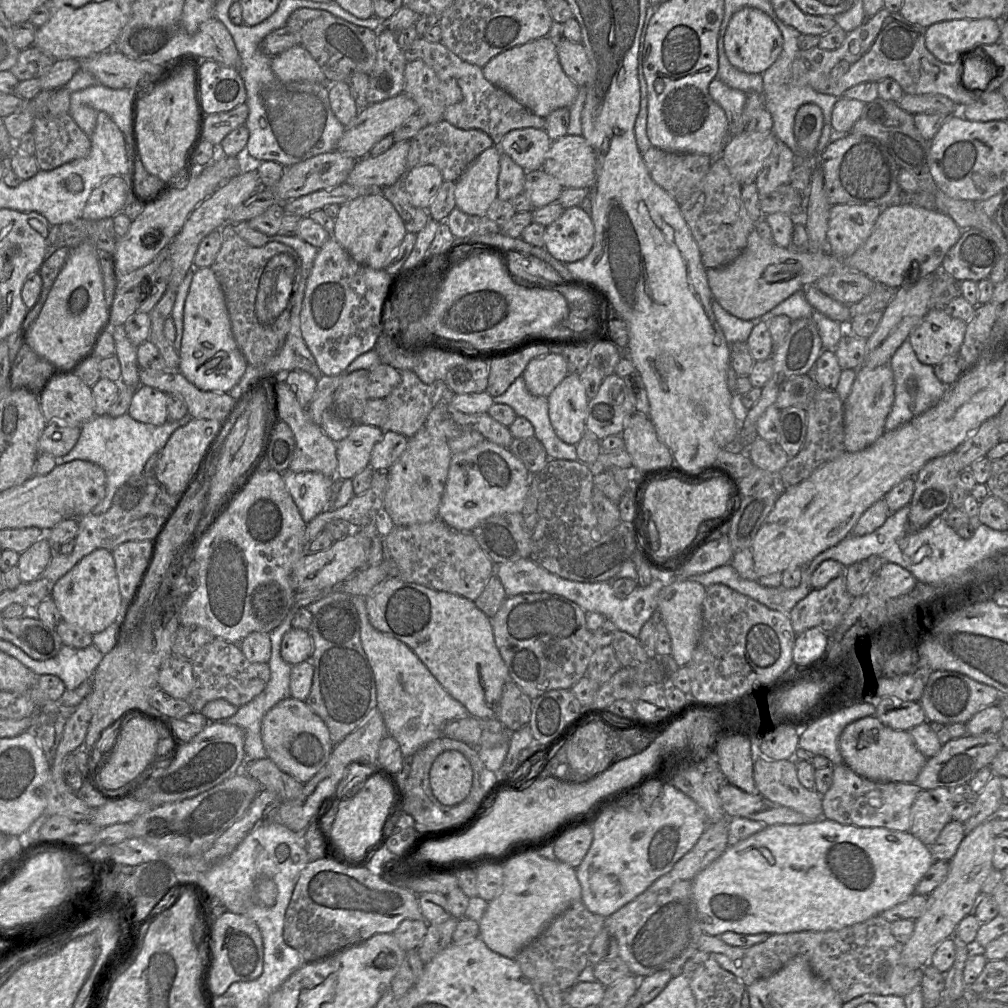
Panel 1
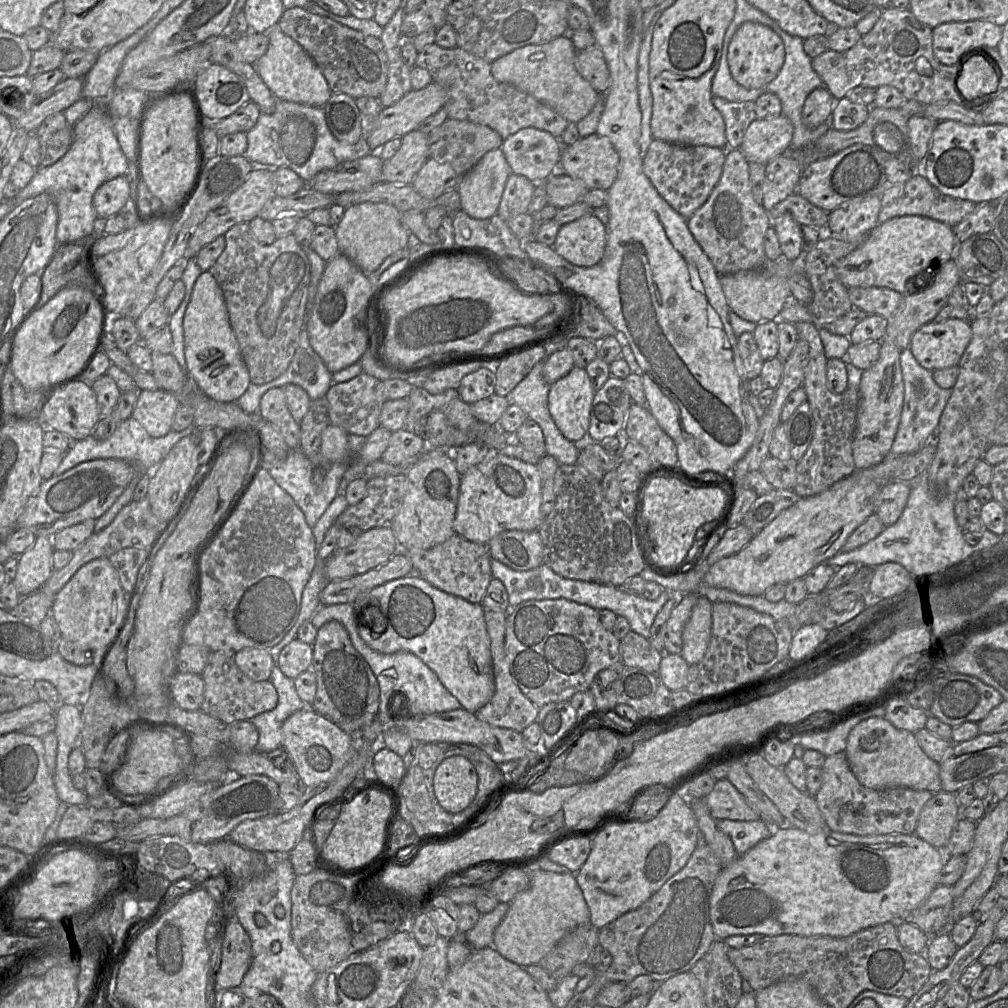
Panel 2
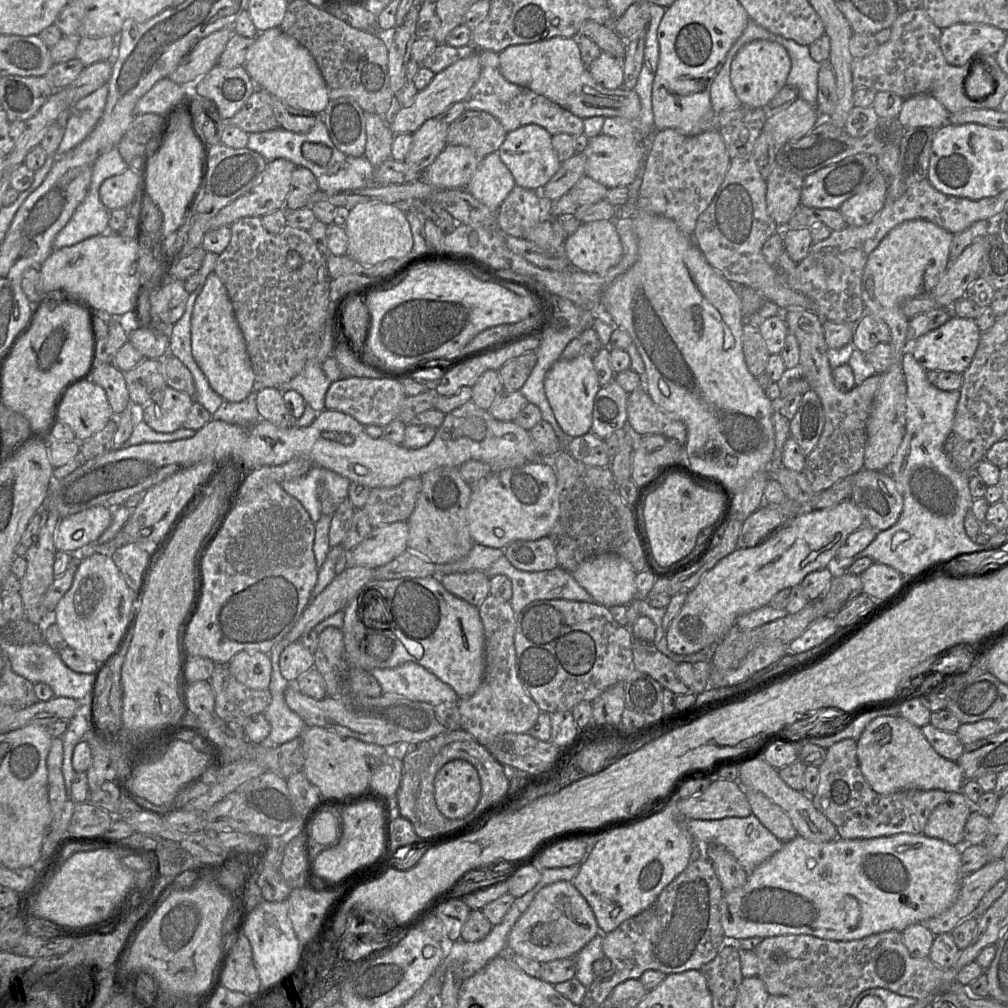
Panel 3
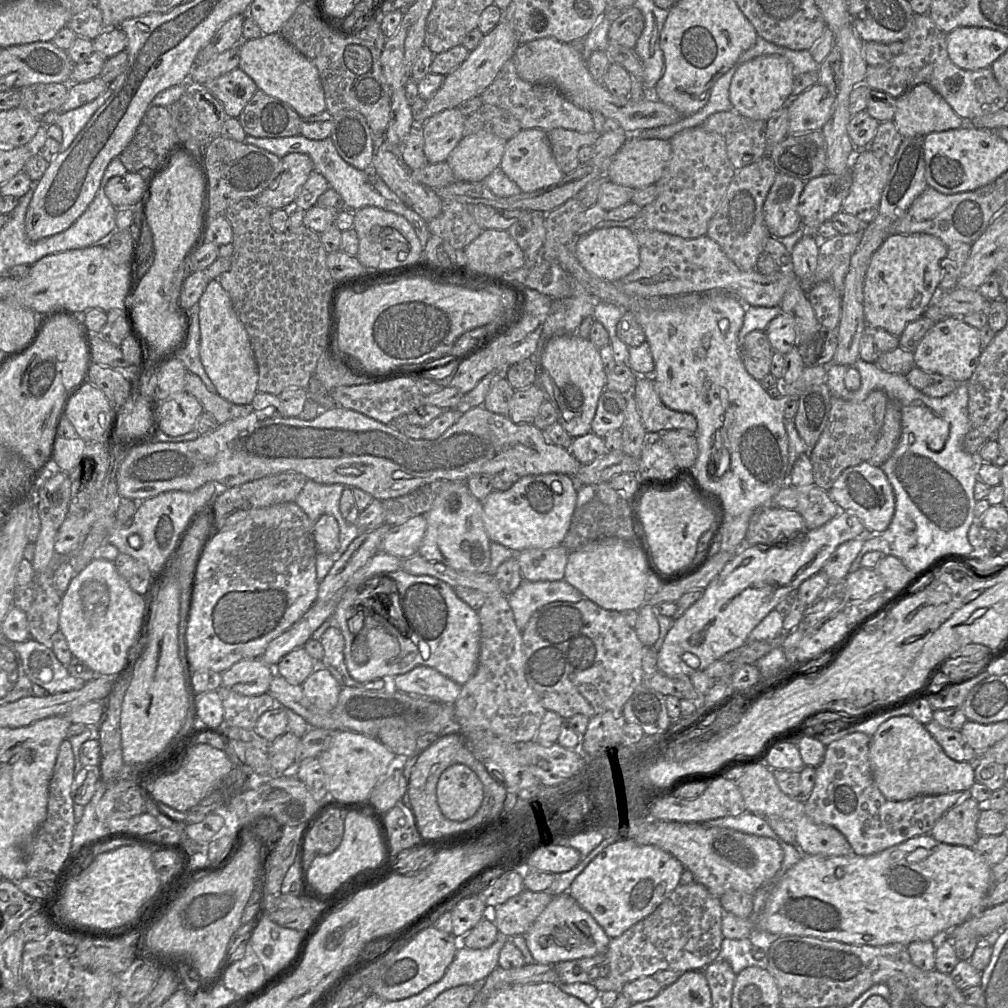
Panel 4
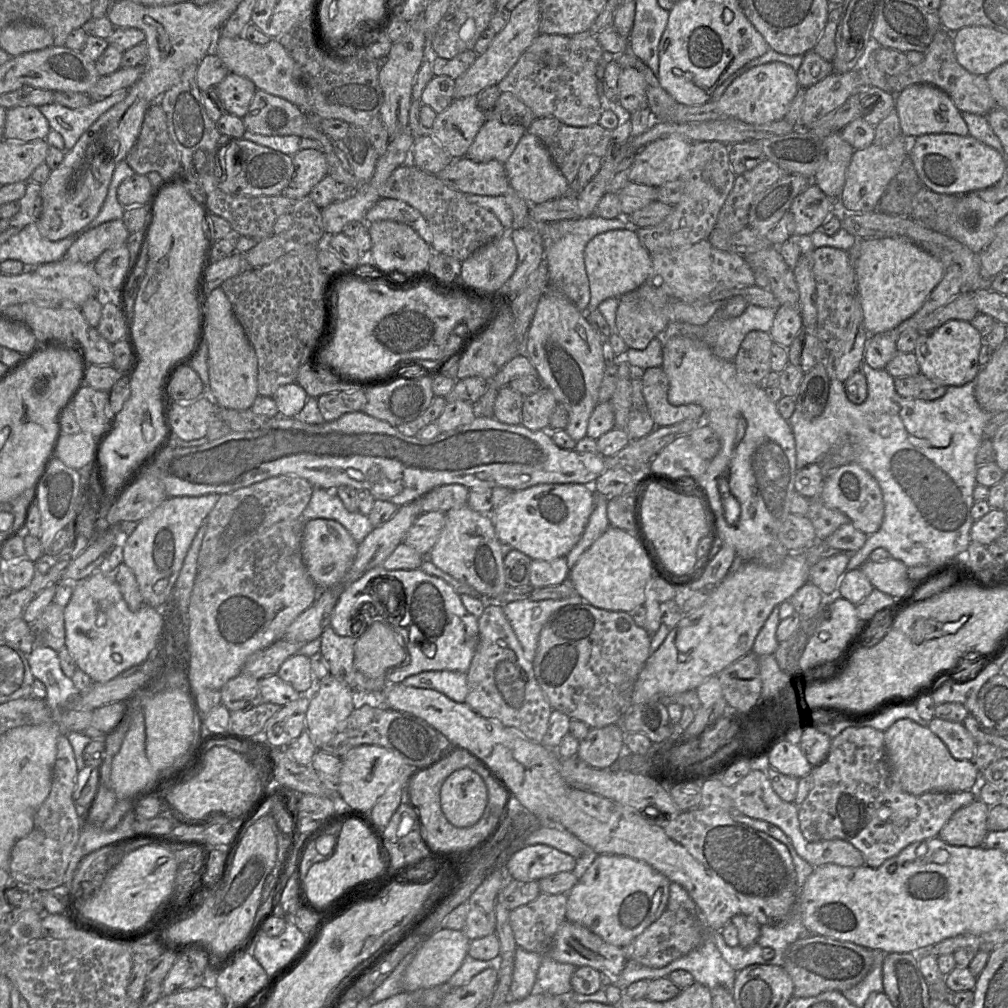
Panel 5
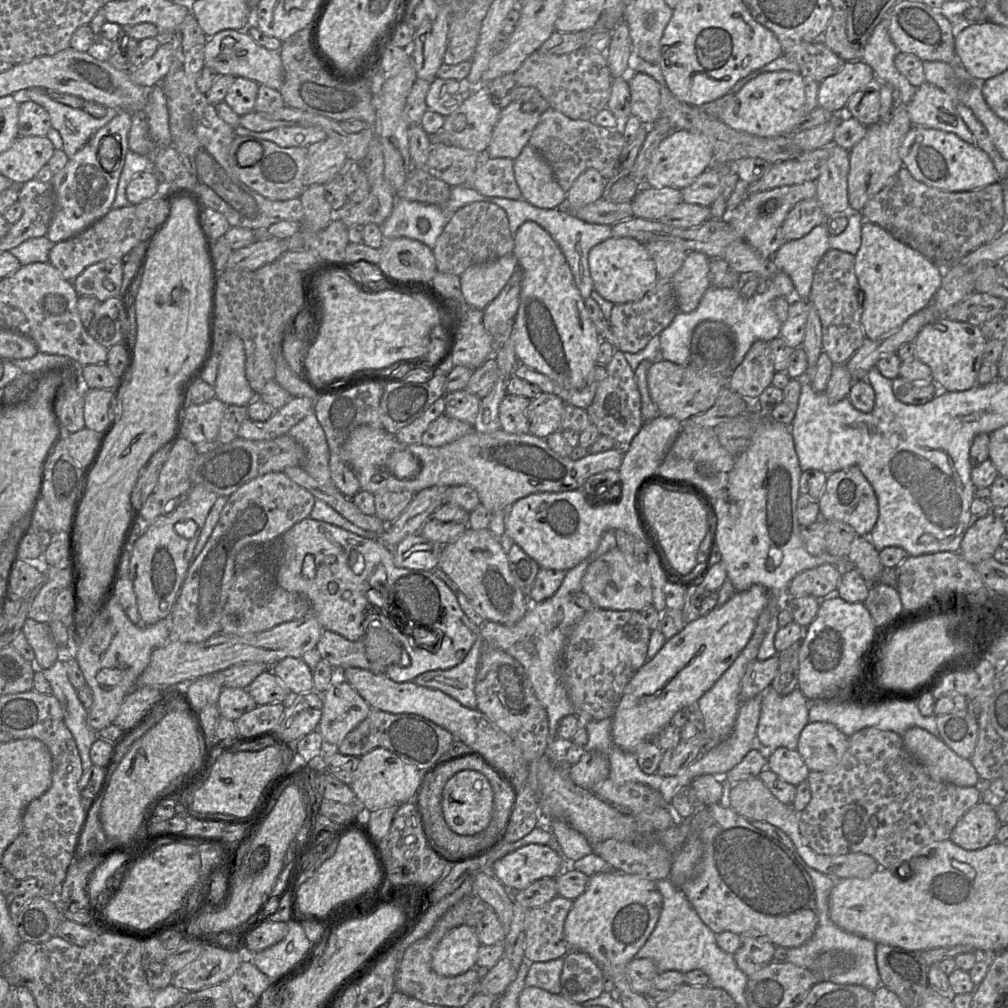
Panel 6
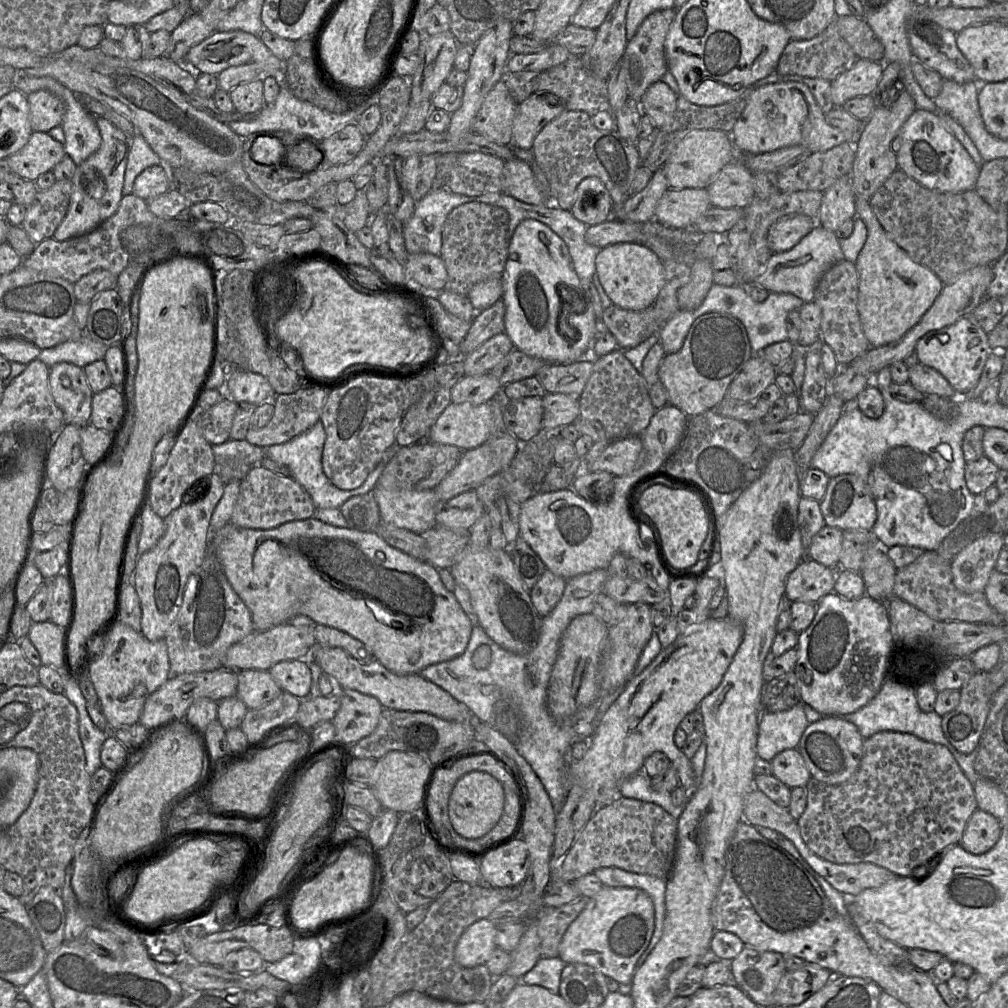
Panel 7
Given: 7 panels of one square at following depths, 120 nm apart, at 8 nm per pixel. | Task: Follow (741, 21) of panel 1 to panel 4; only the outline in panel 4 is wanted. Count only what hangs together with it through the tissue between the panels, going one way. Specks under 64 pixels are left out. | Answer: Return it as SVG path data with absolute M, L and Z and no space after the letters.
M778 54L755 57L743 63L732 77L729 87L732 110L750 119L767 121L775 111L786 106L792 99L793 81L793 66L787 58Z

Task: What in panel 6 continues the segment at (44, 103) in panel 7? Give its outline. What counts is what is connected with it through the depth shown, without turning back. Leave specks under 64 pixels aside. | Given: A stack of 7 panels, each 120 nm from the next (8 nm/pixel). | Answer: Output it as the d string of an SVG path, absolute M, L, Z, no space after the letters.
M21 100L18 110L18 136L46 136L52 128L48 112L31 100Z

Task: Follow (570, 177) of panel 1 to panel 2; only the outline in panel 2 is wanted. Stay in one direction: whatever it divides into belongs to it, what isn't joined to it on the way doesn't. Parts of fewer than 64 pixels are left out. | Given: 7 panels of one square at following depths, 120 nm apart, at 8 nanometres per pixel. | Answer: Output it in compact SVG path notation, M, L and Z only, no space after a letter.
M593 133L572 145L562 146L558 170L582 180L589 189L608 190L618 175L619 155L609 138Z

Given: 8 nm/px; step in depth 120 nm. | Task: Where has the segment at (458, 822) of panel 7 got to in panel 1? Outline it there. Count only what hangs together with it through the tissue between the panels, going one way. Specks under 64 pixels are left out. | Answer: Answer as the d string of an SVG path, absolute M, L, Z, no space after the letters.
M448 750L434 760L429 778L436 799L442 805L454 806L461 803L470 793L473 771L462 753Z

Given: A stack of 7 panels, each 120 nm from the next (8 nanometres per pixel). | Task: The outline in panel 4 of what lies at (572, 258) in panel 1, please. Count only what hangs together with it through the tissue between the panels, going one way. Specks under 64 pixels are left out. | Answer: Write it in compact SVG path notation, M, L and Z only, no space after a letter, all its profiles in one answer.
M625 227L596 229L577 237L574 242L574 254L581 266L590 274L602 280L615 283L633 272L640 263L639 246L634 232Z

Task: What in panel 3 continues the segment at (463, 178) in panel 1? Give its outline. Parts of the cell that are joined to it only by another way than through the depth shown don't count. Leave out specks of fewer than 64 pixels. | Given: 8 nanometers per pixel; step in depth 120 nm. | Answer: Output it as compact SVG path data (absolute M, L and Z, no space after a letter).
M492 152L481 160L466 189L474 198L496 212L515 186L514 177L499 153Z

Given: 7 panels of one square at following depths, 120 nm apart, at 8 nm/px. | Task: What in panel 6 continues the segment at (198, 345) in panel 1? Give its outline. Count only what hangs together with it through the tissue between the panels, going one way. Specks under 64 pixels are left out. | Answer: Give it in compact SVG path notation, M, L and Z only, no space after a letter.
M230 334L220 351L214 389L226 405L248 406L256 398L245 375L244 344L236 334Z

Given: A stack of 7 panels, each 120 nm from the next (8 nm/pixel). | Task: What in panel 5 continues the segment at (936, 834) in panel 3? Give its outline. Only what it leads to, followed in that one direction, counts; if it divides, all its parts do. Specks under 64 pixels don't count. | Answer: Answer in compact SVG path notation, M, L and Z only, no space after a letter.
M976 799L957 810L938 837L946 844L956 847L981 847L988 834L987 818L989 807Z

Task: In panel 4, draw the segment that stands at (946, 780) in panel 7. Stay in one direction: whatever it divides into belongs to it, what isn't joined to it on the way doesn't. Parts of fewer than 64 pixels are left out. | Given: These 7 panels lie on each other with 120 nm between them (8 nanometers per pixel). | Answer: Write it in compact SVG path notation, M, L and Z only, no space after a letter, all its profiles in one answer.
M855 732L830 743L823 761L816 769L814 788L804 799L807 816L818 825L839 830L854 853L869 856L901 844L911 838L930 835L936 822L967 793L917 796L903 801L890 801L877 788L869 761L871 737Z

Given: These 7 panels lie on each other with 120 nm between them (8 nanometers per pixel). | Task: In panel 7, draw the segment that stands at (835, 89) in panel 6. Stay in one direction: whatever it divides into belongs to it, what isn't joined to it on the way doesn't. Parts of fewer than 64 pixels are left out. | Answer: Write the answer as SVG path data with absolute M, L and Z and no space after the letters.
M858 58L850 69L830 82L834 105L842 106L854 97L873 94L882 77L884 64Z

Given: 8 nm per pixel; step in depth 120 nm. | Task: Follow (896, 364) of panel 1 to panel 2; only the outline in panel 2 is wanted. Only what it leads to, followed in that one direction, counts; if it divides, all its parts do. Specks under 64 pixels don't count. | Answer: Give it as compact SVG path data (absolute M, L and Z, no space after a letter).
M909 348L901 350L900 366L904 383L904 400L891 455L911 455L921 450L936 435L940 417L952 390L939 387L933 379L932 371L922 367Z

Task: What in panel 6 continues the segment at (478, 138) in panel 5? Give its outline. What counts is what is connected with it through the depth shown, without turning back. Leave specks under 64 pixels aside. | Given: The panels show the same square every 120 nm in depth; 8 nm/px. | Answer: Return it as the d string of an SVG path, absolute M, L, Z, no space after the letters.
M512 101L501 109L494 126L486 152L491 158L517 158L522 149L529 144L530 136L536 127L540 113L530 102Z

